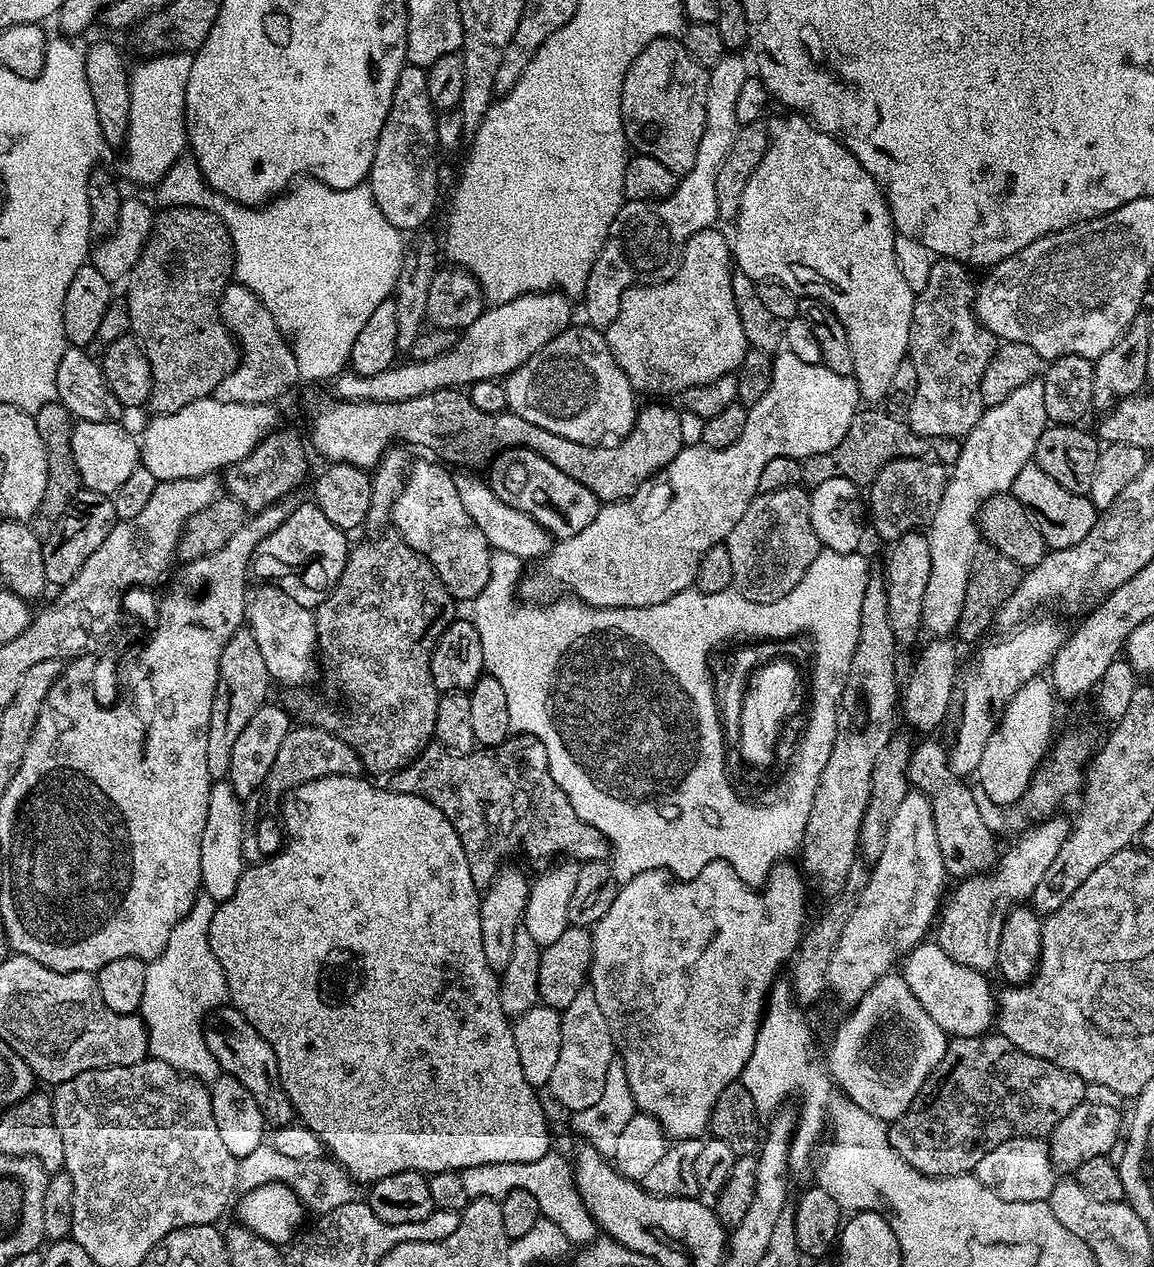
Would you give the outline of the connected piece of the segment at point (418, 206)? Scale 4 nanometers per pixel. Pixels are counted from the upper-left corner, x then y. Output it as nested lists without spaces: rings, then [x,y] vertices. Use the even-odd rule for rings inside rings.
[[[405,63],[402,74],[398,74],[398,86],[394,86],[390,114],[386,114],[382,134],[378,134],[378,146],[367,178],[378,210],[382,210],[386,222],[401,230],[423,229],[436,208],[437,115],[430,102],[427,71]]]

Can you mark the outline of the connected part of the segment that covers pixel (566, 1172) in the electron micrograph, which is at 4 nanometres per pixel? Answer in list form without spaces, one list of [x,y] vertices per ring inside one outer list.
[[[549,1150],[542,1158],[535,1161],[540,1168],[532,1168],[530,1163],[498,1163],[500,1168],[528,1168],[528,1176],[520,1184],[512,1184],[514,1189],[525,1189],[537,1200],[543,1217],[555,1222],[566,1234],[573,1245],[586,1246],[594,1241],[598,1234],[598,1225],[589,1212],[579,1189],[575,1171],[570,1160],[566,1160],[557,1150]]]

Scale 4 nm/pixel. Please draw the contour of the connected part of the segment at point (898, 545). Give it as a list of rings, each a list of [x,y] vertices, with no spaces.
[[[911,530],[891,545],[888,565],[882,569],[886,581],[886,610],[890,630],[894,630],[897,645],[912,644],[922,633],[922,598],[926,594],[926,581],[930,578],[930,542],[920,530]]]

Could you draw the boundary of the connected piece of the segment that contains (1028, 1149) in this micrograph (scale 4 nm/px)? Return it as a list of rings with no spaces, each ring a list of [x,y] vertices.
[[[1019,1136],[1016,1140],[1002,1142],[1002,1146],[994,1146],[994,1150],[978,1162],[974,1175],[982,1186],[988,1187],[1006,1202],[1047,1201],[1058,1179],[1048,1152],[1048,1140],[1034,1136]]]

